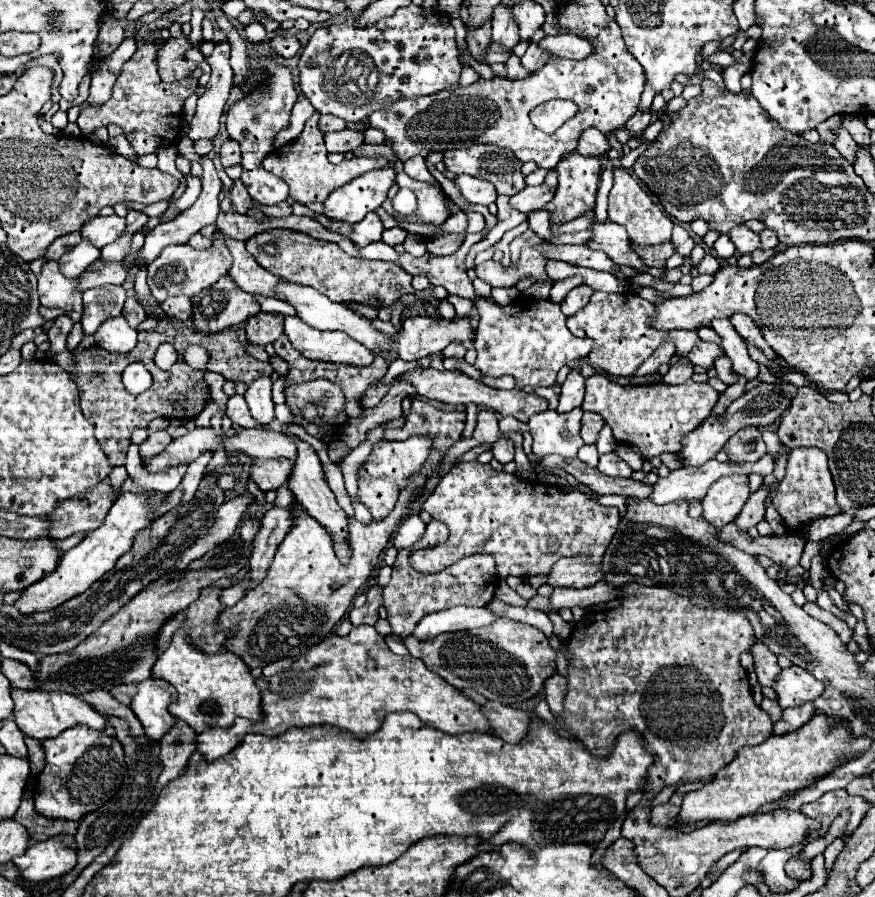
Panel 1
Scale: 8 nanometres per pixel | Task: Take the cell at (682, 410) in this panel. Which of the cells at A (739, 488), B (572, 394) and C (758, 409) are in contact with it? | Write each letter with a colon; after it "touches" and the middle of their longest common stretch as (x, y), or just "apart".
A: apart
B: touches (585, 391)
C: touches (690, 431)

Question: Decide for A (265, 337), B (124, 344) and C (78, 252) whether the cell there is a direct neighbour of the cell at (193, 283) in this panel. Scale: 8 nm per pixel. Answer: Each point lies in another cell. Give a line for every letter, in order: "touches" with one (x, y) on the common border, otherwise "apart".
A: apart
B: apart
C: apart

